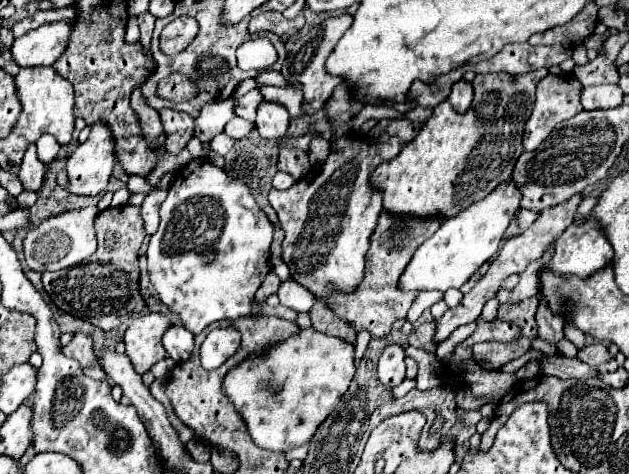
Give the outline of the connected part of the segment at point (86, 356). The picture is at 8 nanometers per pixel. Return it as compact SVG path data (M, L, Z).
M76 333L74 339L72 339L66 347L62 347L62 353L64 353L66 357L76 359L76 361L82 365L82 369L84 369L84 373L86 373L88 377L92 377L92 379L102 379L102 381L106 379L106 373L102 373L102 369L98 369L98 361L94 361L92 337L88 337L88 335L84 335L84 333Z

